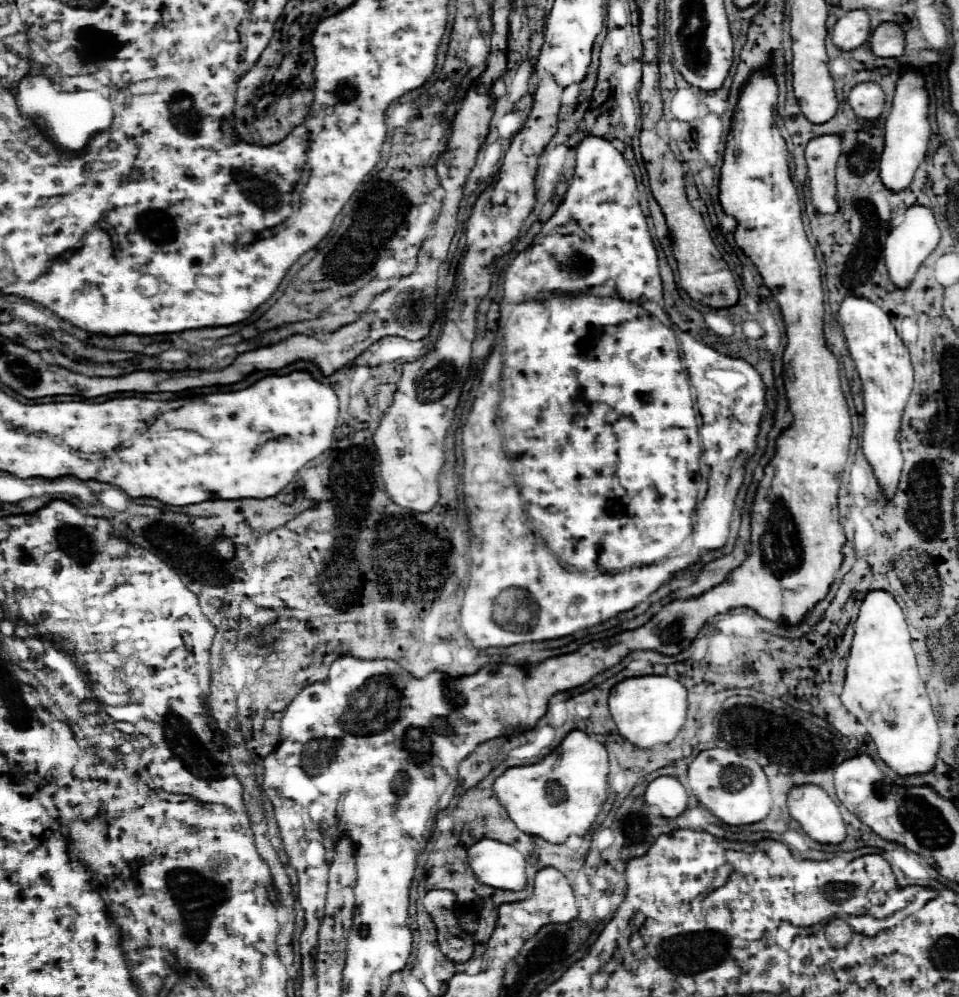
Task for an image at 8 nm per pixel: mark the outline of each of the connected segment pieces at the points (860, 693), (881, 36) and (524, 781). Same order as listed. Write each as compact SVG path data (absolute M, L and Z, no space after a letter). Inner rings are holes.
M869 591L861 603L859 617L855 621L855 637L851 643L851 653L847 659L847 675L845 675L845 687L841 693L843 705L853 713L859 723L865 725L867 733L871 735L873 743L877 745L879 757L899 775L915 775L923 771L931 771L935 765L935 757L939 751L939 729L937 719L933 715L925 683L919 677L915 653L911 649L909 629L905 623L903 609L887 591Z
M881 23L871 33L869 45L877 57L899 57L905 49L905 31L897 23Z
M573 729L571 733L565 735L561 745L547 757L543 757L539 763L509 767L501 777L495 779L493 791L499 797L501 805L507 809L511 821L523 833L543 837L549 843L563 843L569 835L585 835L589 831L601 805L607 799L607 775L609 775L609 763L607 763L607 749L603 747L603 743L595 741L585 731Z

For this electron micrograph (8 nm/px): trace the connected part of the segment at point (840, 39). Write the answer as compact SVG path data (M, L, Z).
M855 9L855 11L845 13L837 21L833 29L833 43L843 51L851 51L851 49L861 47L867 41L869 33L871 33L871 19L867 11Z

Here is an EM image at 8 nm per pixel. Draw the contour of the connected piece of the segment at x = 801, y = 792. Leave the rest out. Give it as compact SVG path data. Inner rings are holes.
M795 785L789 791L789 813L819 843L837 845L845 839L845 823L839 807L817 785Z

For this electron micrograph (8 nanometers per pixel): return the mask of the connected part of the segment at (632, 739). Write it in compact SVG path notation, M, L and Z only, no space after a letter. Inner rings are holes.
M643 675L619 681L609 695L609 711L617 731L635 747L651 749L659 743L669 743L685 723L687 691L667 675Z

